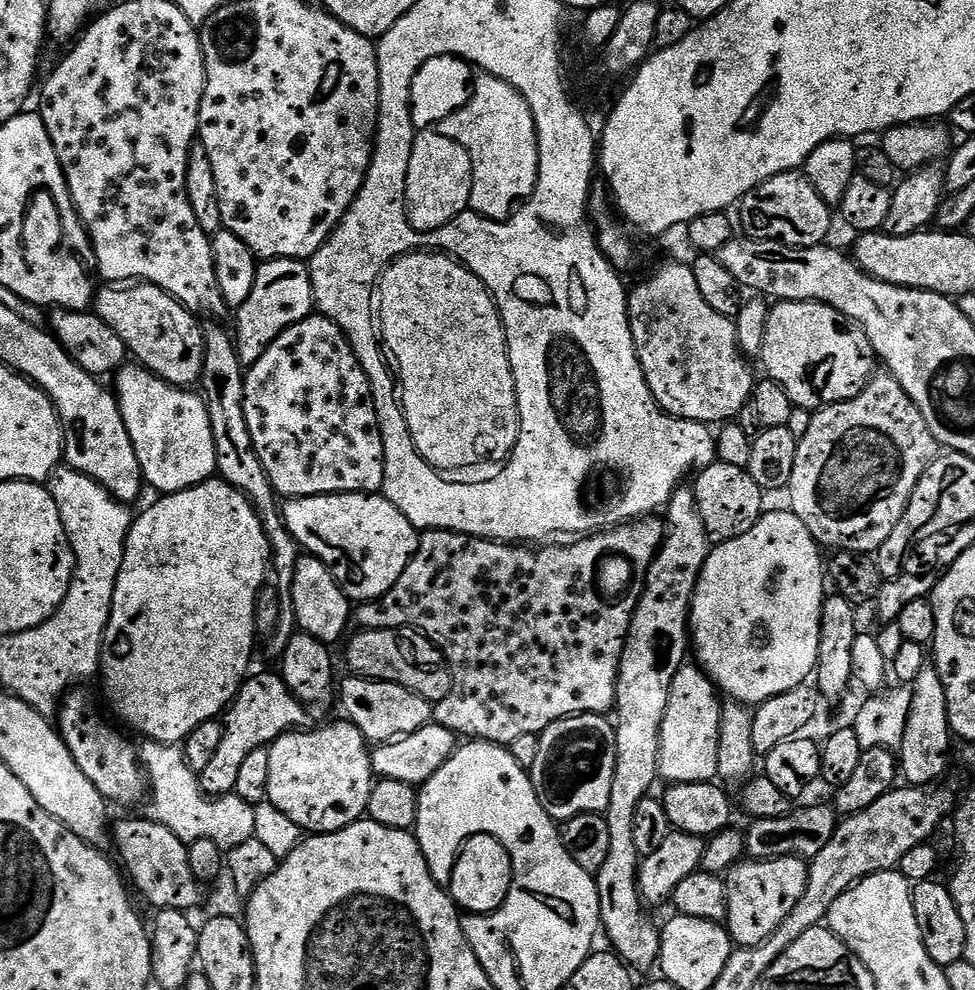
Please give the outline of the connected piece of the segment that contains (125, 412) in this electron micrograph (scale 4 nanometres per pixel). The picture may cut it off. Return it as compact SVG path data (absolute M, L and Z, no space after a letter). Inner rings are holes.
M139 362L125 363L124 367L115 373L115 380L114 395L120 406L122 422L130 434L134 454L140 463L140 475L143 476L144 483L149 489L157 488L157 493L160 494L181 492L211 480L217 475L214 430L210 430L210 414L208 407L204 405L203 395L166 382L162 377L149 372Z

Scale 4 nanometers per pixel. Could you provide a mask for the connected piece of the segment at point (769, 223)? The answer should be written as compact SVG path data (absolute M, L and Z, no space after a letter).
M797 170L795 172L783 172L778 174L774 178L770 178L766 182L762 182L754 190L750 190L744 195L743 200L738 205L738 211L740 211L740 220L738 216L738 224L744 227L743 235L750 240L769 240L770 242L782 242L786 246L794 246L795 248L819 248L825 243L824 240L828 236L828 231L832 228L832 212L833 209L826 202L822 202L822 198L818 194L818 190L814 190L814 186L809 182L807 176L804 175L803 171Z

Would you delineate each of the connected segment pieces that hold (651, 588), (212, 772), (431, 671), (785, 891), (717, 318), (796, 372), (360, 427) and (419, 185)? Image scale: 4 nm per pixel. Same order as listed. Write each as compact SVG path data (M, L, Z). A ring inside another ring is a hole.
M681 486L676 489L676 493L668 499L666 511L663 513L662 519L664 526L664 541L660 544L660 549L656 552L655 558L650 562L650 570L646 574L646 582L642 590L642 598L638 602L638 606L632 615L630 622L630 630L628 636L624 639L624 649L622 650L622 658L620 659L620 669L618 670L618 678L616 679L616 707L614 709L614 727L616 729L616 765L614 766L614 786L610 786L610 806L606 813L606 819L610 826L610 854L606 854L606 862L602 862L602 870L595 873L594 879L596 889L598 890L598 898L600 899L600 923L602 925L603 935L608 935L611 951L615 952L633 973L648 972L651 968L657 967L660 958L660 933L659 927L655 928L652 925L652 920L647 916L646 905L640 899L640 888L636 884L636 875L640 869L641 856L634 846L634 810L638 810L638 802L645 800L653 791L652 783L658 780L660 776L660 731L662 730L662 722L666 714L666 706L672 701L672 683L678 674L678 670L684 667L686 657L690 652L690 617L692 614L692 595L696 593L698 586L698 578L704 569L704 563L710 551L710 541L706 530L702 526L702 518L698 514L698 506L696 505L696 494L691 487Z
M275 671L249 675L236 691L236 699L223 717L222 746L218 746L210 766L198 774L204 795L215 798L235 793L238 766L242 766L244 759L253 750L268 748L285 732L307 729L308 712L309 709L289 692L286 682Z
M370 628L357 631L355 634L357 636L352 641L351 639L347 641L347 644L349 643L348 664L355 675L369 680L385 680L394 682L398 686L406 686L406 690L433 702L446 698L446 694L450 694L452 675L444 655L422 633L410 628Z
M777 856L774 860L753 860L745 858L729 868L726 873L728 886L728 918L726 927L729 936L739 947L758 946L778 926L782 918L798 906L802 890L806 890L808 864L799 856Z
M668 260L658 265L636 289L633 287L628 294L628 321L646 386L650 386L650 394L654 394L663 412L677 420L693 420L709 426L720 426L739 417L754 383L749 357L740 351L735 319L718 314L702 299L687 263Z
M781 300L769 307L766 342L758 360L768 371L767 379L780 384L795 407L809 410L853 400L878 368L878 357L860 325L816 300Z
M313 314L290 326L274 343L247 369L244 377L244 409L246 410L246 426L250 430L250 438L254 442L254 450L258 454L258 462L262 462L262 470L266 470L266 478L271 482L277 497L295 498L298 496L334 496L337 492L367 492L376 494L384 487L384 443L380 433L380 423L376 413L376 403L372 397L372 383L363 366L358 362L346 334L333 320Z
M436 128L419 130L407 164L404 211L415 232L430 233L459 219L469 209L473 168L466 148L456 140L442 136Z

